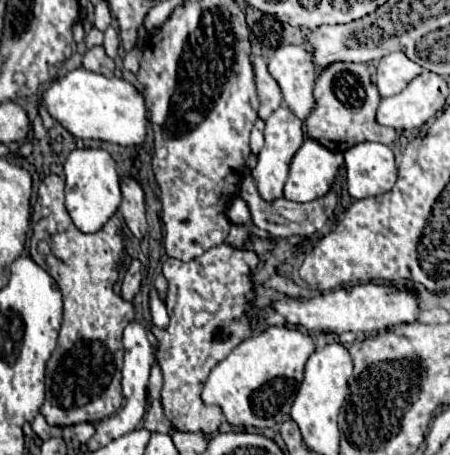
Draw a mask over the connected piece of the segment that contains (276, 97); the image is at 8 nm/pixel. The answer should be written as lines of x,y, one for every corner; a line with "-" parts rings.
254,56
254,70
256,70
256,88
260,98
260,118
266,120
280,104
282,104
282,92
278,82
270,76
266,68
266,60
262,56

